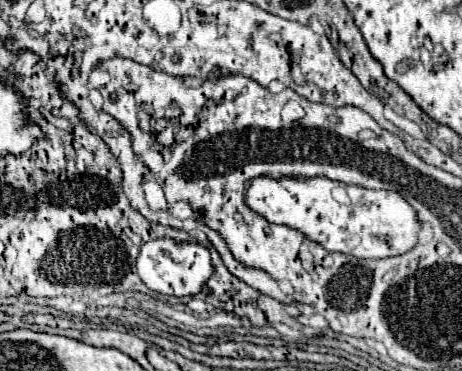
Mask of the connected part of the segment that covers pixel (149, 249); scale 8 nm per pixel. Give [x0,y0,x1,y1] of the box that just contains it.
[137,238,211,296]

